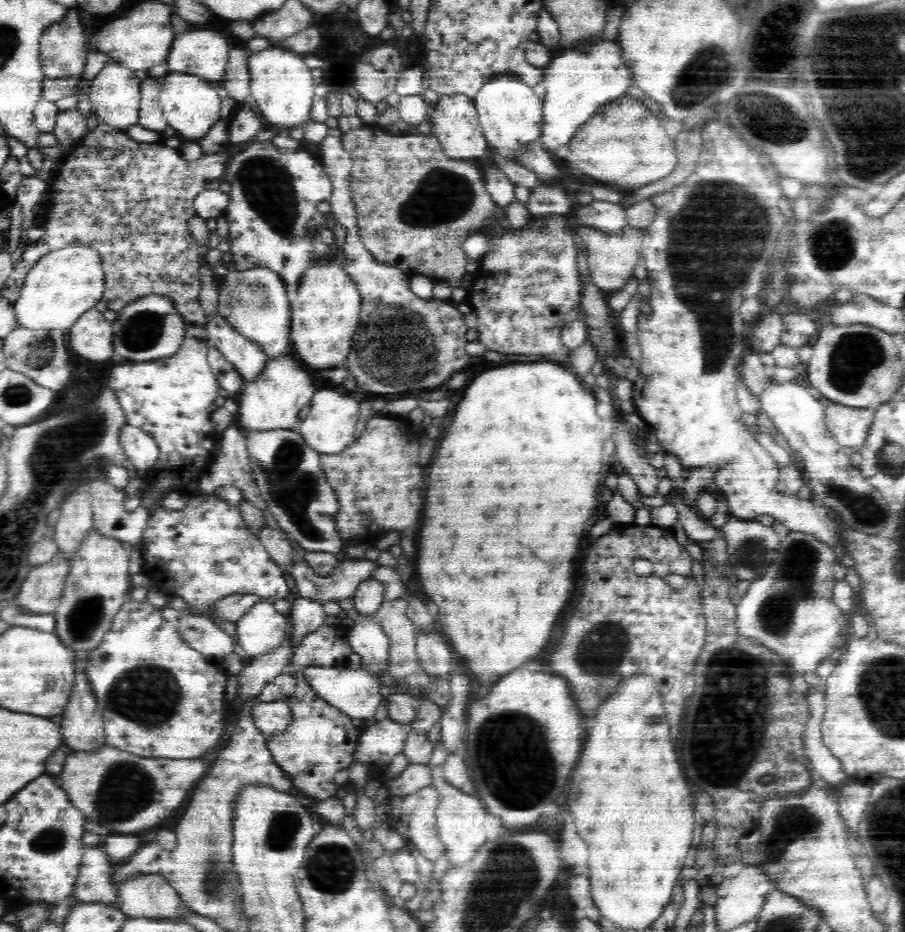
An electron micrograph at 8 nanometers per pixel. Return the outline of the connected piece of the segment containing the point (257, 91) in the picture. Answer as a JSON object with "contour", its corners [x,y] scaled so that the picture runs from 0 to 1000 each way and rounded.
{"contour":[[[302,49],[287,56],[276,55],[274,76],[276,76],[276,108],[291,129],[301,133],[309,142],[318,142],[325,136],[335,136],[343,130],[343,121],[348,103],[348,86],[338,71],[337,60]]]}

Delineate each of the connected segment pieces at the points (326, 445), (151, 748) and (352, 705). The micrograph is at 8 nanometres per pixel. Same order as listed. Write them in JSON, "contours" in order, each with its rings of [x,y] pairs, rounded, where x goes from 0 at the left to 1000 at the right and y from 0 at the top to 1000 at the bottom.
{"contours":[[[[358,416],[358,418],[350,418],[346,423],[341,433],[340,445],[330,453],[327,460],[334,466],[343,481],[351,486],[368,488],[378,485],[393,472],[391,464],[393,464],[398,446],[398,433],[393,427],[371,421],[371,418],[365,418],[365,416]]],[[[161,644],[137,646],[112,691],[101,698],[95,724],[114,768],[117,800],[159,813],[213,814],[240,799],[248,785],[252,724],[221,700],[208,694],[192,675],[192,668],[183,666],[177,653]]],[[[340,716],[336,721],[336,727],[346,738],[350,747],[356,748],[362,755],[373,760],[380,766],[391,770],[407,771],[420,760],[423,747],[421,745],[422,726],[409,718],[398,716],[389,719],[372,716]]]]}

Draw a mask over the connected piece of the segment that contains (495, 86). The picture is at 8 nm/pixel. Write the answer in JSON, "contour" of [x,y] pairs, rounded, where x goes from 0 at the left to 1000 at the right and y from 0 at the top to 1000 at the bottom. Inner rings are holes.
{"contour":[[[550,80],[537,87],[527,100],[523,109],[539,157],[545,163],[571,175],[571,167],[598,146],[601,133],[599,105],[594,105],[588,93],[576,84],[561,80]]]}

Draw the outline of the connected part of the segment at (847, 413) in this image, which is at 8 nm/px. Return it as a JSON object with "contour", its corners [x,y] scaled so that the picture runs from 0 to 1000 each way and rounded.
{"contour":[[[914,431],[912,435],[913,459],[930,480],[951,480],[956,474],[967,441]]]}

